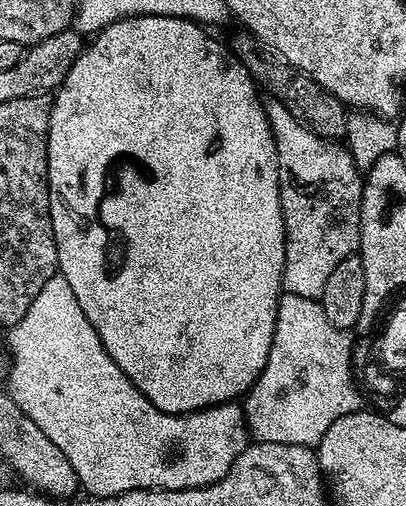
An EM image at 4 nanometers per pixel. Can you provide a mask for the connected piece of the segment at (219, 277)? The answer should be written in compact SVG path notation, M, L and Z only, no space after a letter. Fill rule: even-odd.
M131 16L108 24L100 32L91 37L90 43L80 53L79 58L70 66L66 78L54 93L51 101L50 130L48 131L48 193L50 194L50 222L54 230L54 242L58 250L58 272L70 282L70 290L74 290L74 298L78 298L78 306L82 306L82 314L90 318L90 326L102 338L102 346L110 358L154 402L158 410L166 414L181 416L187 412L197 412L203 408L214 408L218 404L236 402L251 388L252 383L262 374L266 366L266 358L270 354L270 346L274 338L276 325L276 307L282 295L282 270L284 269L284 219L280 205L280 179L278 178L278 154L274 146L274 138L270 130L270 122L264 113L264 102L258 85L251 74L242 66L237 56L232 55L227 47L224 48L212 36L207 36L205 29L194 20L184 20L180 16Z

